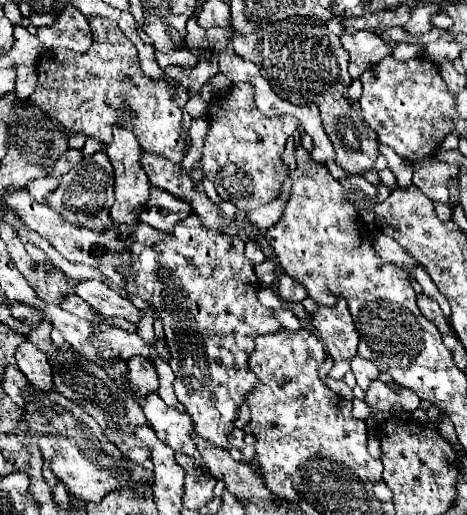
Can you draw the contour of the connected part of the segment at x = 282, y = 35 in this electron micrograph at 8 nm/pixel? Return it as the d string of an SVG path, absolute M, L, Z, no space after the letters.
M288 16L276 24L260 28L248 36L236 34L232 48L244 60L254 62L262 76L270 82L278 98L294 106L316 104L330 142L336 148L336 164L350 174L370 170L378 158L378 136L364 124L360 116L360 102L348 96L348 52L342 48L340 38L326 28L326 20L318 16Z

